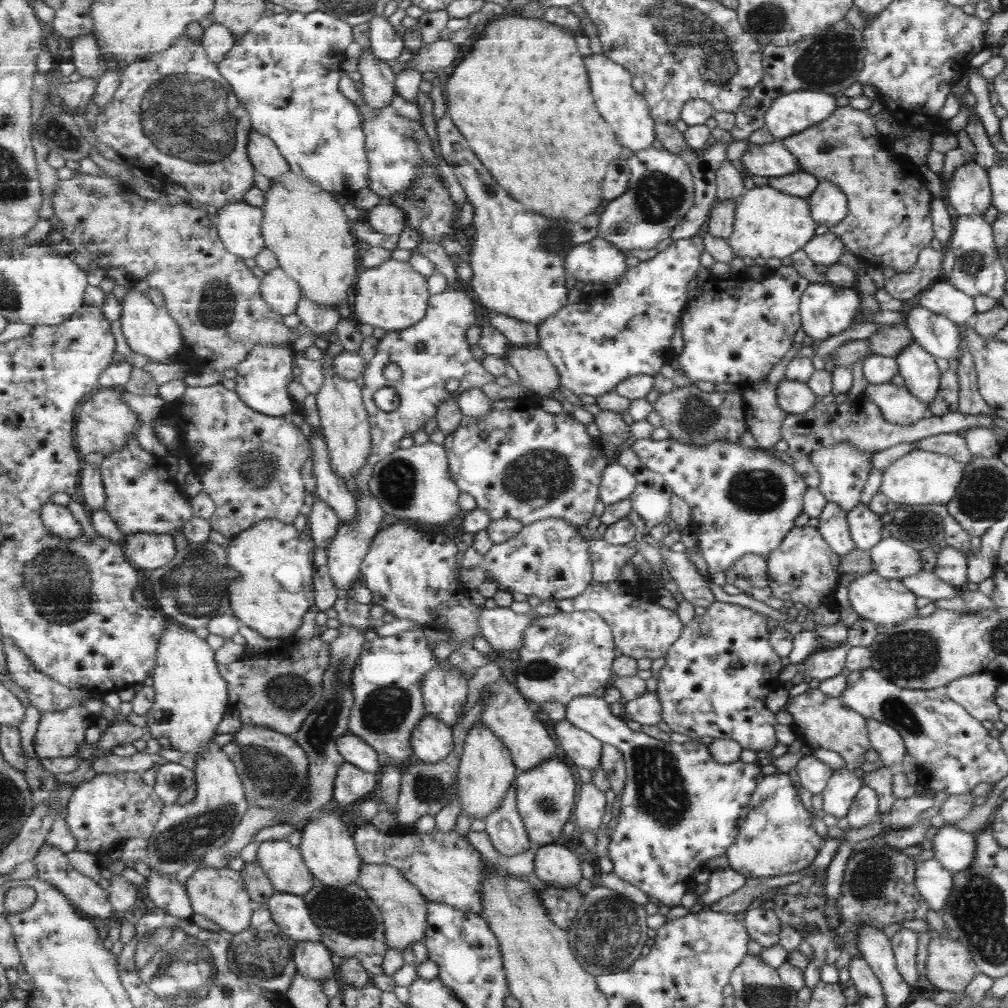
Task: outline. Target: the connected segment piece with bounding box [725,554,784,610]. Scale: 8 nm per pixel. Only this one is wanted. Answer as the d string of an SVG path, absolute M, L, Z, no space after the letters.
M745 555L725 571L726 582L740 588L742 593L758 602L768 604L772 610L780 610L784 601L778 600L768 586L767 560L757 555Z

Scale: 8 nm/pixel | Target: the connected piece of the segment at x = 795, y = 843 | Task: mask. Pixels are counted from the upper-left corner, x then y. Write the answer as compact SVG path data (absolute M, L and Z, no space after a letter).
M789 774L765 776L752 798L743 830L727 850L729 867L748 878L782 876L812 864L825 839L813 828L811 816L798 798Z

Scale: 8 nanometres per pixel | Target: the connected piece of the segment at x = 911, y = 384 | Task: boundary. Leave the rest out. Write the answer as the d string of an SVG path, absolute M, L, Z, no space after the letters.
M914 342L896 357L896 361L898 371L904 378L905 388L929 408L938 396L940 386L940 370L936 358Z

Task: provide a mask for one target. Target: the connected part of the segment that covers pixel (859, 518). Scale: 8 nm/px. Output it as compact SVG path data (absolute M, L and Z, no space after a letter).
M857 504L847 512L846 518L856 549L870 551L880 542L883 529L881 515L872 512L866 504Z

